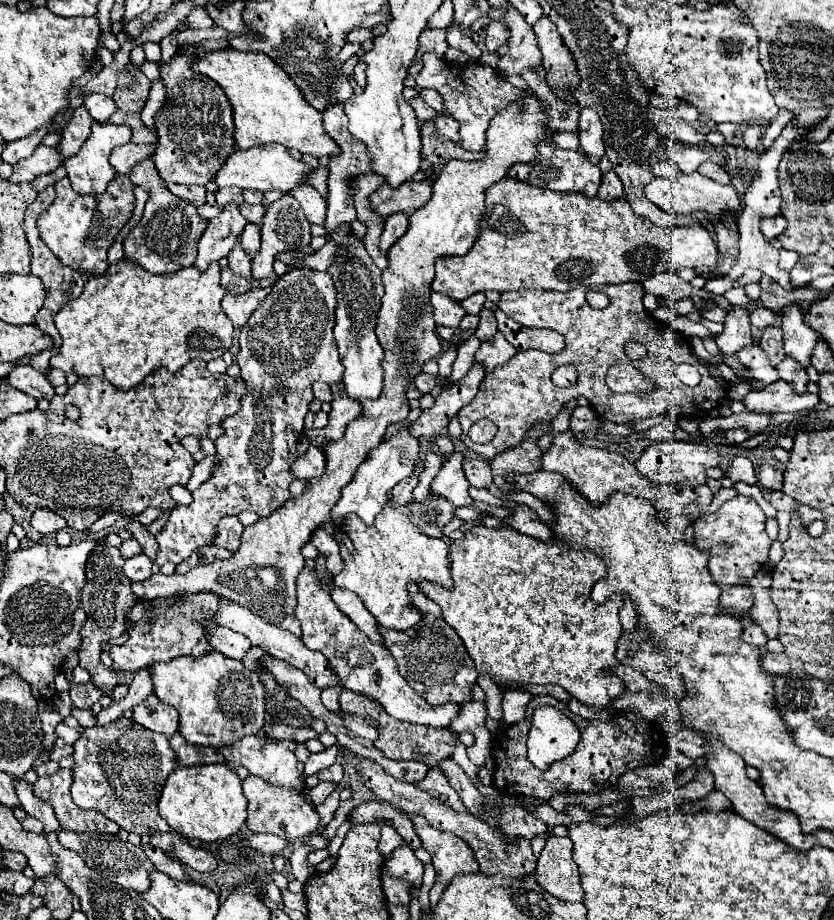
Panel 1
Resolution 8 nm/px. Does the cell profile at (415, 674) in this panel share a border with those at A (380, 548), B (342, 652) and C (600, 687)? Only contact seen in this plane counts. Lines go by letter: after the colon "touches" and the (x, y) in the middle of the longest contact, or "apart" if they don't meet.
A: touches (400, 630)
B: touches (411, 686)
C: touches (462, 642)

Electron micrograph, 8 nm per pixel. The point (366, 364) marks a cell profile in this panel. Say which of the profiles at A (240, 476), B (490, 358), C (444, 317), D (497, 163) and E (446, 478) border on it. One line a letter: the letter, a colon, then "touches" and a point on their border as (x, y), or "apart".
A: touches (335, 324)
B: apart
C: apart
D: touches (379, 342)
E: apart

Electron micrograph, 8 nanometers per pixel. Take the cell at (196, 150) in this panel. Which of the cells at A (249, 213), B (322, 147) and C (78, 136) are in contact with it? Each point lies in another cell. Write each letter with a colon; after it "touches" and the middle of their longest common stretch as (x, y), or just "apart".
A: apart
B: touches (223, 95)
C: apart

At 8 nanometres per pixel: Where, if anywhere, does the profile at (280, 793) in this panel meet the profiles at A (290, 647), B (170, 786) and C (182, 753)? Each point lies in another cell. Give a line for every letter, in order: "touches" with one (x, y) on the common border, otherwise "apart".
A: apart
B: touches (246, 800)
C: apart

